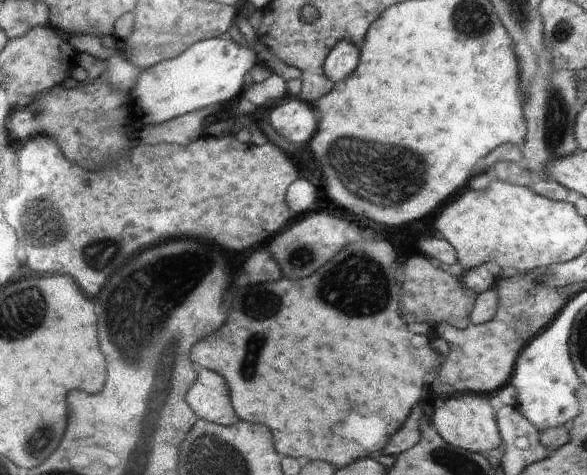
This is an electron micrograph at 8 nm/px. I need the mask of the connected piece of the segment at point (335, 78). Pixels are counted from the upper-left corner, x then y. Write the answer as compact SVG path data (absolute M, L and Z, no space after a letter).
M340 40L335 48L332 48L332 56L328 56L328 62L324 63L324 74L335 84L346 80L350 74L354 74L358 66L358 50L348 40Z

